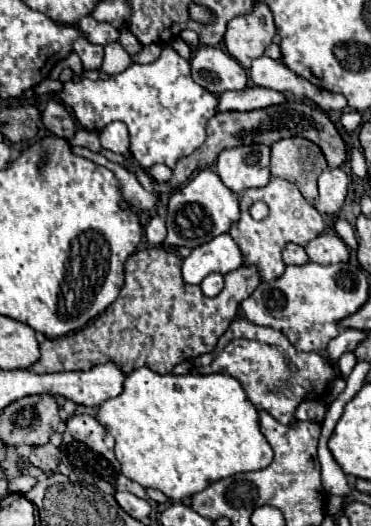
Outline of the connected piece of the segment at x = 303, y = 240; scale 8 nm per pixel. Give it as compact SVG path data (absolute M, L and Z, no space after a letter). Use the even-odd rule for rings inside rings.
M271 177L271 181L261 189L243 191L239 195L239 207L241 207L241 219L231 227L229 233L233 235L233 239L237 241L237 245L241 247L241 251L245 255L243 265L255 263L265 281L273 281L283 273L285 263L281 259L281 251L289 241L299 243L299 245L307 245L325 227L319 211L303 199L303 195L299 193L299 189L293 183L289 183L287 179L281 179L281 177ZM253 201L265 201L269 205L269 215L263 221L251 219L249 205Z

